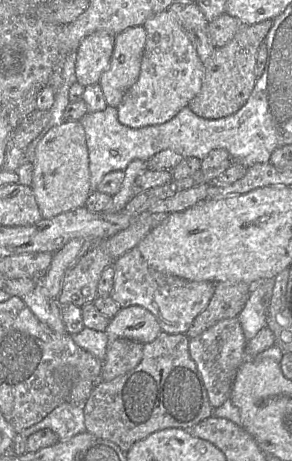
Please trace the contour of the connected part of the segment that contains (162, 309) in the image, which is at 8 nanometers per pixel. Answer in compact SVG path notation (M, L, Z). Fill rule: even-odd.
M137 247L126 252L112 263L114 285L111 297L120 306L142 306L157 319L161 332L185 334L194 319L208 305L214 294L216 283L210 281L189 281L153 269L143 258Z

